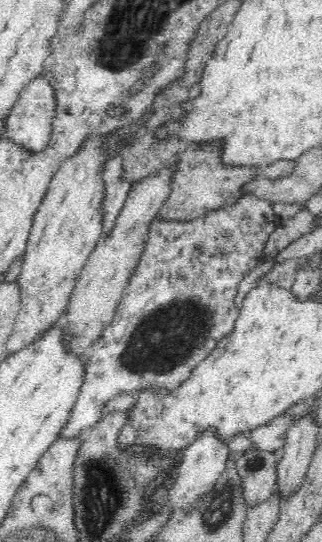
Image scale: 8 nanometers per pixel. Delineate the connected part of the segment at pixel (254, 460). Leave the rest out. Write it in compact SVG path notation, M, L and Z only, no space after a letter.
M252 447L234 457L234 469L241 481L242 505L247 510L259 506L275 492L275 463L279 453Z

